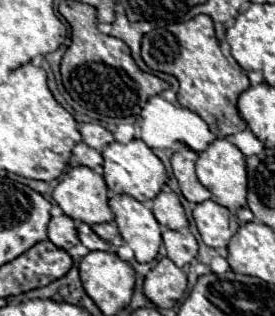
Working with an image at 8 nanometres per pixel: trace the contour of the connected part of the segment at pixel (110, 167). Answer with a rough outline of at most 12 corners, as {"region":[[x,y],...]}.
{"region":[[141,139],[109,143],[103,177],[113,193],[155,199],[169,183]]}

